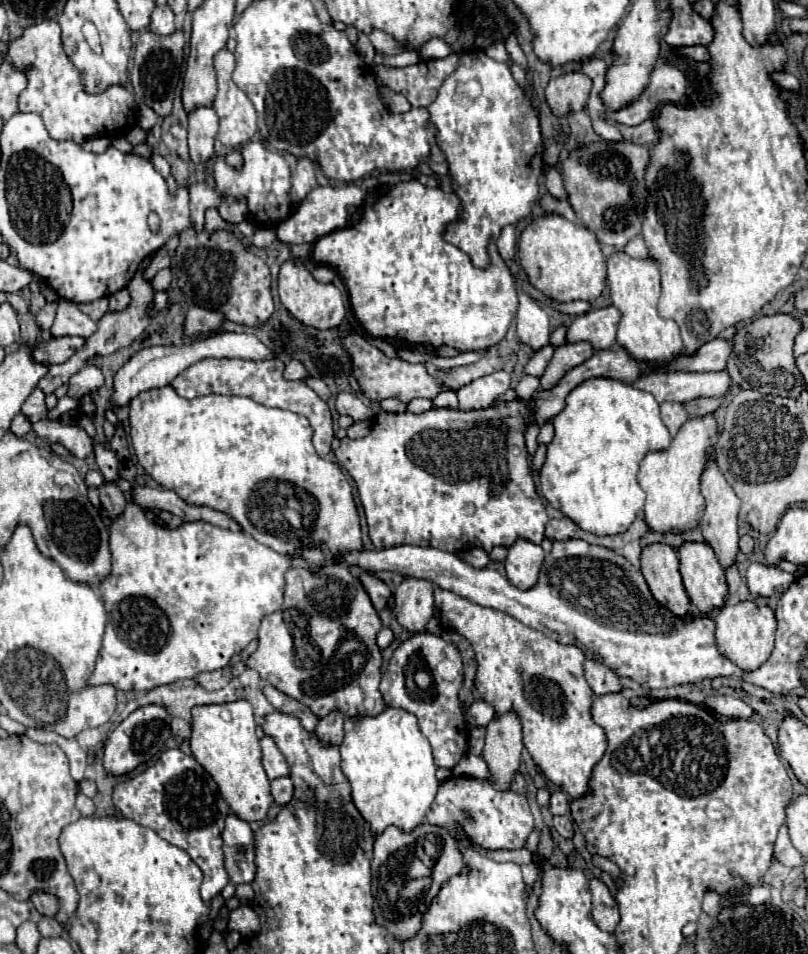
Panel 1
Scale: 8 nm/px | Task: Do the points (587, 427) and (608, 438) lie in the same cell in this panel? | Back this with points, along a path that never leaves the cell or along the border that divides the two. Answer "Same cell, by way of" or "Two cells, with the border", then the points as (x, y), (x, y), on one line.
Same cell, by way of (607, 428)

